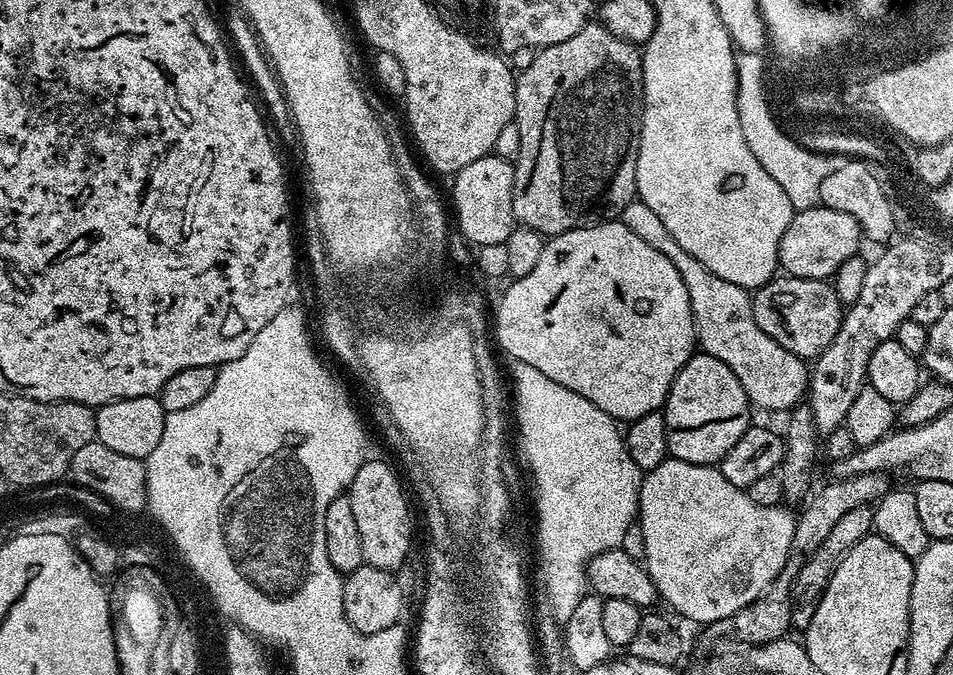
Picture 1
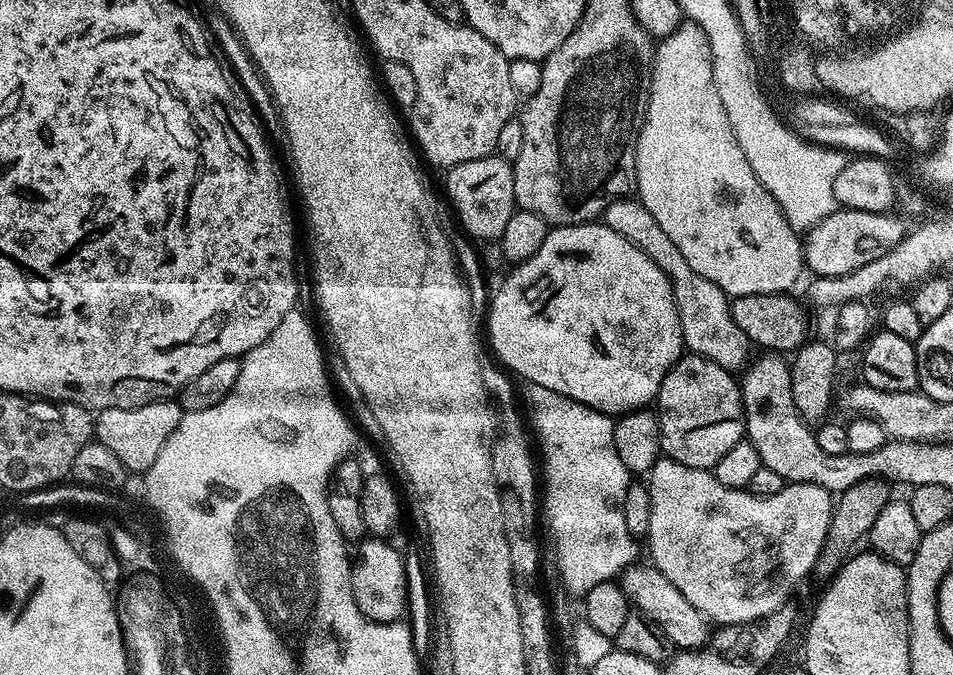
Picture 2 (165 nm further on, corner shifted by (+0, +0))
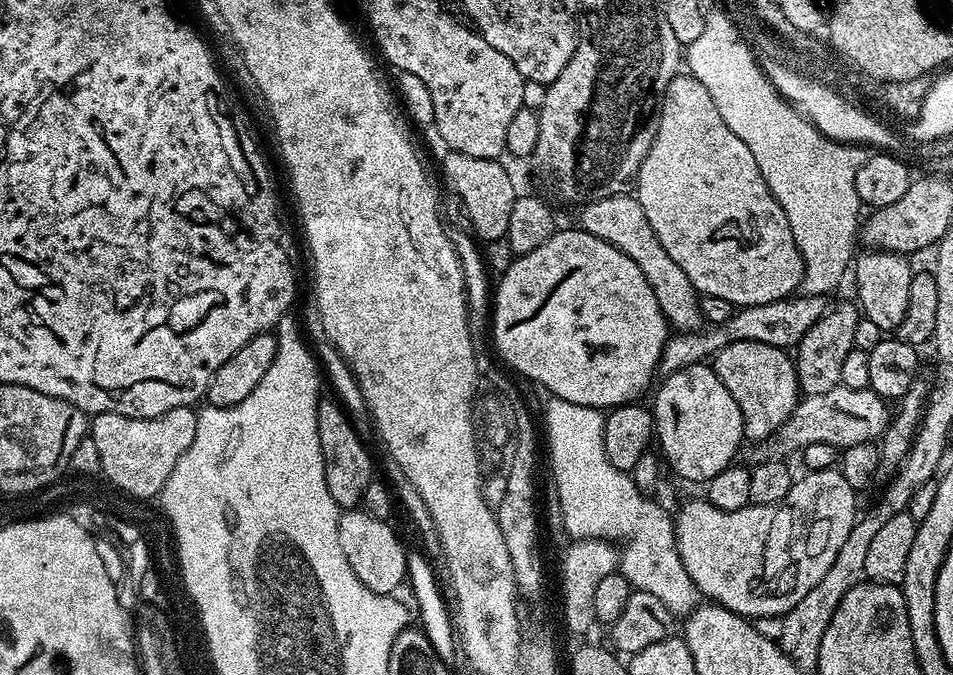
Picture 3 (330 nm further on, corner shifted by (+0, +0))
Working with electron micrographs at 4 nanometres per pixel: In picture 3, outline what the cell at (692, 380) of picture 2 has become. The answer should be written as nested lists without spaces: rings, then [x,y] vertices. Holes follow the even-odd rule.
[[[691,364],[663,377],[656,397],[650,403],[654,436],[664,451],[662,460],[684,480],[703,485],[714,474],[722,474],[733,463],[740,443],[745,443],[742,410],[718,378],[715,367]]]

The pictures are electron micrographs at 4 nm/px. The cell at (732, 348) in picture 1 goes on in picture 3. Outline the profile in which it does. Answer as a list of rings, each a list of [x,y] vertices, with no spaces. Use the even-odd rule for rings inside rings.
[[[621,194],[596,200],[593,204],[583,205],[579,209],[579,227],[594,234],[594,238],[602,238],[602,242],[610,242],[626,258],[638,265],[638,270],[646,274],[646,282],[650,282],[650,290],[654,290],[654,298],[658,298],[658,306],[662,310],[664,319],[676,332],[699,332],[705,323],[700,312],[700,296],[696,288],[686,278],[682,266],[666,254],[662,242],[658,242],[658,234],[654,234],[654,226],[650,226],[650,218],[646,218],[646,210],[637,202],[635,195]]]

